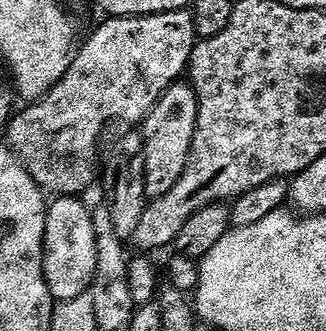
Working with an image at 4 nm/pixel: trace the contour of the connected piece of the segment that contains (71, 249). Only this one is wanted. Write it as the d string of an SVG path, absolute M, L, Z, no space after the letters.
M63 198L60 204L52 203L47 210L47 229L43 243L43 273L51 291L51 299L56 302L72 300L84 295L90 289L97 270L97 234L92 209L86 208L79 198Z

